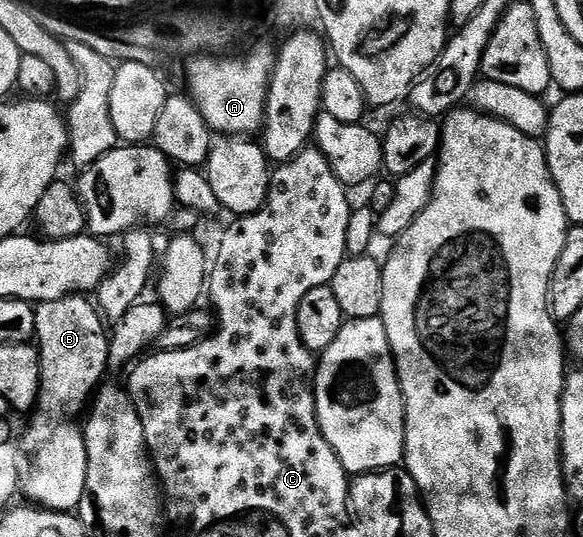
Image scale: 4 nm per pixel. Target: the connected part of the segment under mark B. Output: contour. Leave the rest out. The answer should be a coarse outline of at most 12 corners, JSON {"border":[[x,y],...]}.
{"border":[[84,294],[38,304],[33,505],[86,499],[75,420],[109,371],[110,332]]}

